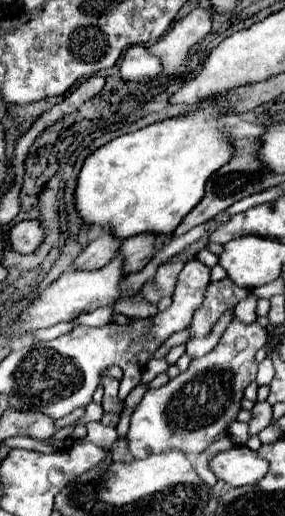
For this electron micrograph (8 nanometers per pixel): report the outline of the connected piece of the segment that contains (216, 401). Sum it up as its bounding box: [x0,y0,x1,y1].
[126,318,268,458]

